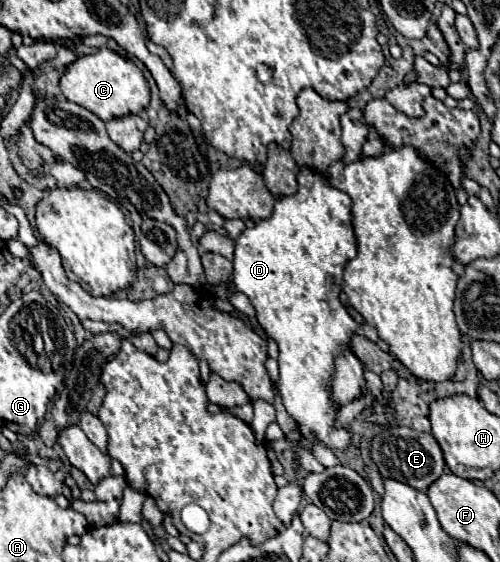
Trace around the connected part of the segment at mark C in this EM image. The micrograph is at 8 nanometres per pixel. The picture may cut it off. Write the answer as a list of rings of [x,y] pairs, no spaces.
[[[103,47],[93,55],[83,55],[75,63],[67,65],[61,75],[59,87],[69,101],[89,109],[103,121],[111,121],[113,117],[135,115],[149,105],[149,97],[151,97],[145,75],[135,65],[135,61],[121,57],[109,47]]]

